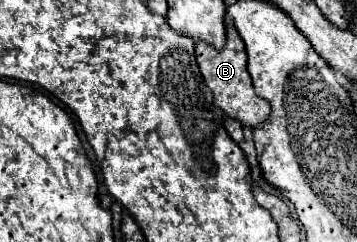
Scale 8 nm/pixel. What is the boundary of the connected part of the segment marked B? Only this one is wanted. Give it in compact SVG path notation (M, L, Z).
M233 25L227 27L227 43L223 51L211 49L207 43L197 41L195 43L195 53L197 53L197 63L201 69L201 75L207 83L207 87L213 91L215 105L219 105L229 117L239 121L247 129L259 127L263 121L269 119L269 103L261 97L255 95L251 77L247 73L247 53L245 53L245 43L241 43L241 37Z

